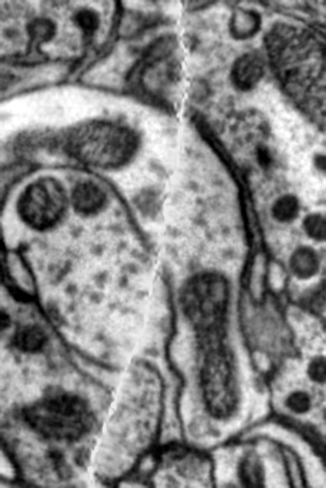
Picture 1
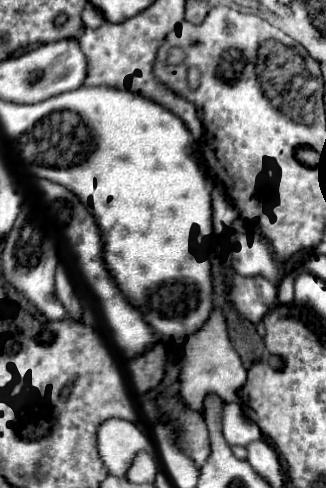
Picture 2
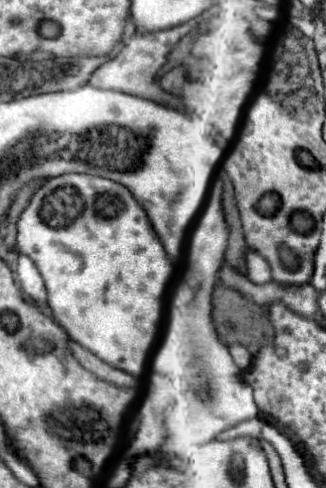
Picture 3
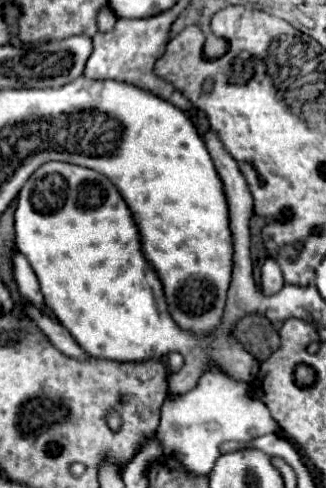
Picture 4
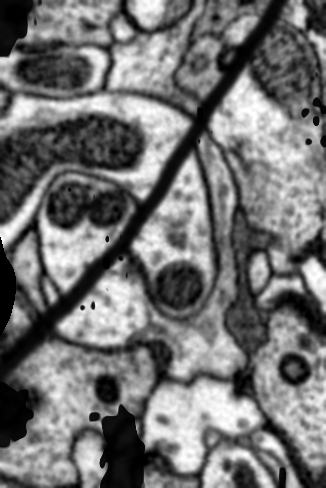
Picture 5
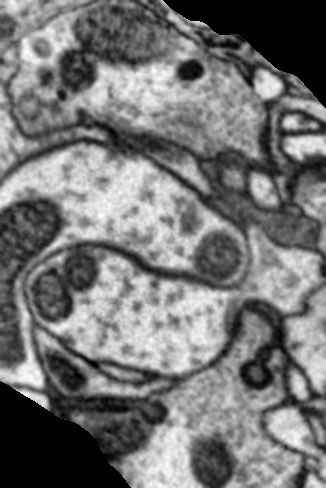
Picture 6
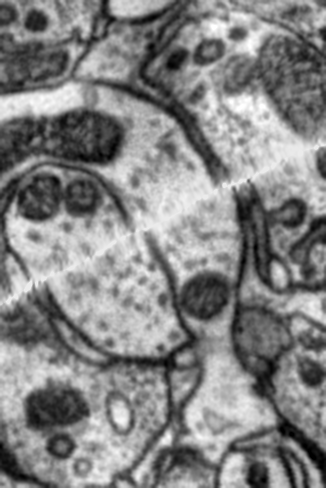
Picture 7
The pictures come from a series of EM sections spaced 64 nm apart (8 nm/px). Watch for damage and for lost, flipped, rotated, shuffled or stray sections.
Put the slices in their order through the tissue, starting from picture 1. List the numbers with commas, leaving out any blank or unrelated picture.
1, 3, 7, 4, 5, 6, 2

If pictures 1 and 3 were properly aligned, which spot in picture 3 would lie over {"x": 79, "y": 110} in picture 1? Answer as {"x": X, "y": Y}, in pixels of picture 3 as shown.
{"x": 95, "y": 114}

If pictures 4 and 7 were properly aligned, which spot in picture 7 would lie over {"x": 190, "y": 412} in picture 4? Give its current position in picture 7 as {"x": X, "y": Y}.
{"x": 197, "y": 409}

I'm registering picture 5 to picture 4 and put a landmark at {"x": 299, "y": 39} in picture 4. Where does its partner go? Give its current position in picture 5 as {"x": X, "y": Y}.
{"x": 281, "y": 27}

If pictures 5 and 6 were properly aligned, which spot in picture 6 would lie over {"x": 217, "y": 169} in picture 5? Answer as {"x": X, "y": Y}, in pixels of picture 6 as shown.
{"x": 160, "y": 148}

